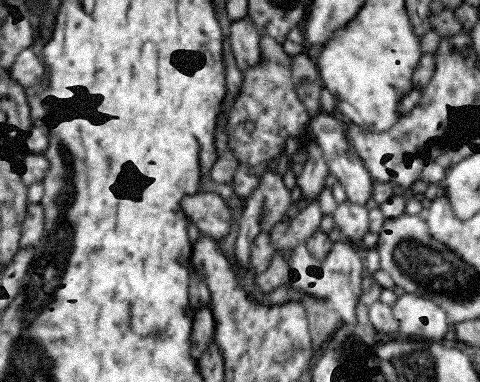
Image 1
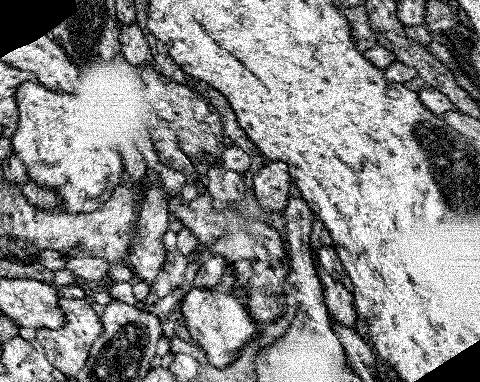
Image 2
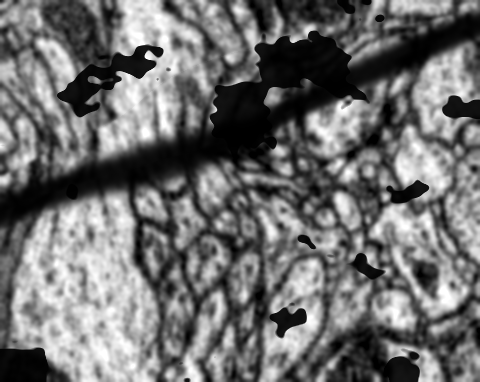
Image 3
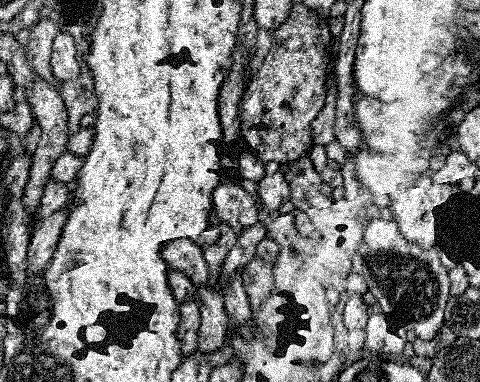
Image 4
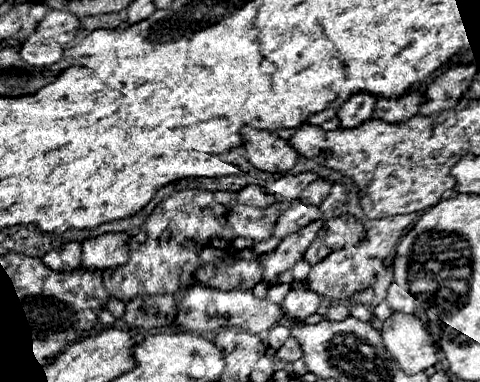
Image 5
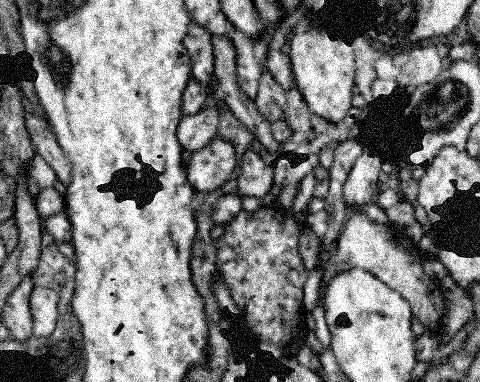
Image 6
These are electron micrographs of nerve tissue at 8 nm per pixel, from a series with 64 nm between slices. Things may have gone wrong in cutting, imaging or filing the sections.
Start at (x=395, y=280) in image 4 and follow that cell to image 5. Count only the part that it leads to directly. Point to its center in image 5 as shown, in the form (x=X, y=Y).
(x=350, y=351)

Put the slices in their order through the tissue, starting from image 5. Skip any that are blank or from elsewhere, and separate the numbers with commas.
5, 1, 2, 4, 6, 3

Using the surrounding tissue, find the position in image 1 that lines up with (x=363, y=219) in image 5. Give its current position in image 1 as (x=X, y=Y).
(x=303, y=292)

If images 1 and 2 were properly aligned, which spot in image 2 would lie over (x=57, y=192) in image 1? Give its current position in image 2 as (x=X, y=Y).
(x=399, y=97)

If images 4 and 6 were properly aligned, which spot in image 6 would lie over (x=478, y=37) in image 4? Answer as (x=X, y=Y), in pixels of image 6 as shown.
(x=457, y=350)

